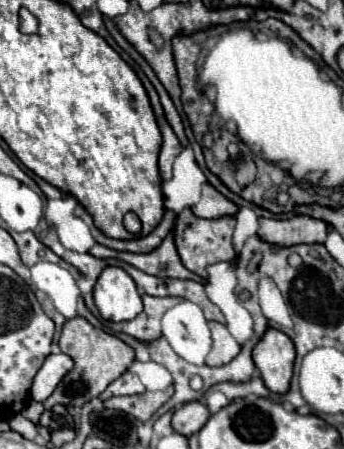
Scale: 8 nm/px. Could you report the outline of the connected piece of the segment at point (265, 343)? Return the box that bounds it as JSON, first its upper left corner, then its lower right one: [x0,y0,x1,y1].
[252,328,294,394]

